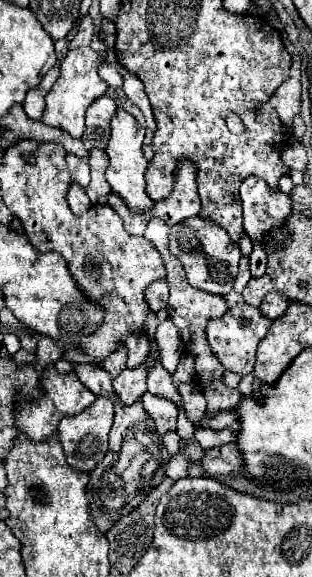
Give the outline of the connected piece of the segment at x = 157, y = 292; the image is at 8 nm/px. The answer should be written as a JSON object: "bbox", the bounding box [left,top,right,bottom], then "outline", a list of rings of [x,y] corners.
{"bbox":[145,278,169,312],"outline":[[[163,278],[151,282],[151,284],[147,286],[147,290],[145,290],[145,302],[149,304],[149,308],[151,308],[153,312],[157,312],[157,310],[161,310],[161,308],[167,306],[167,296],[169,296],[169,292],[167,292],[167,282],[165,282]]]}

